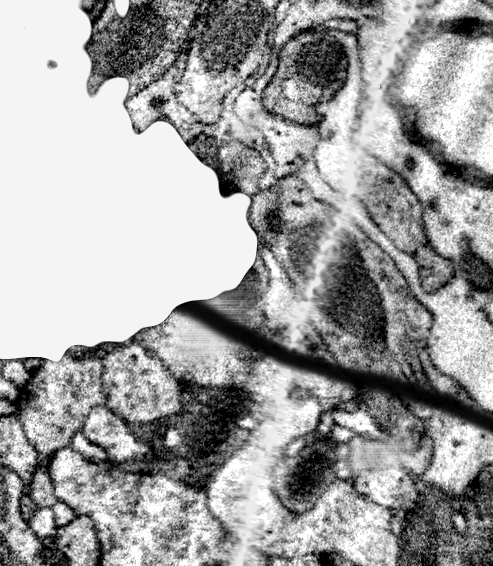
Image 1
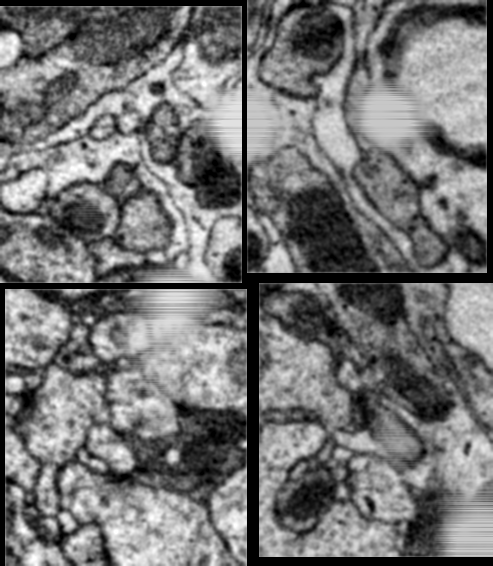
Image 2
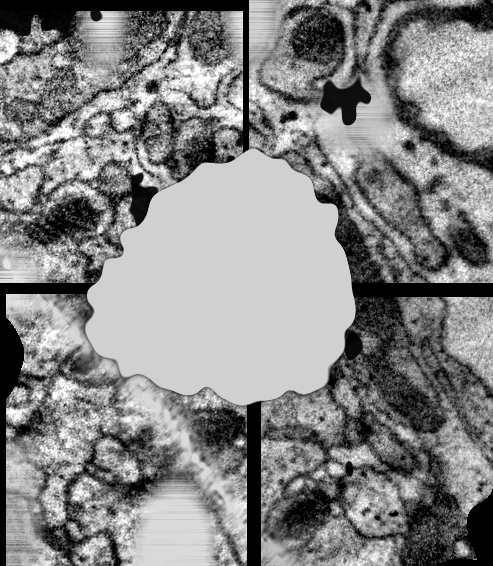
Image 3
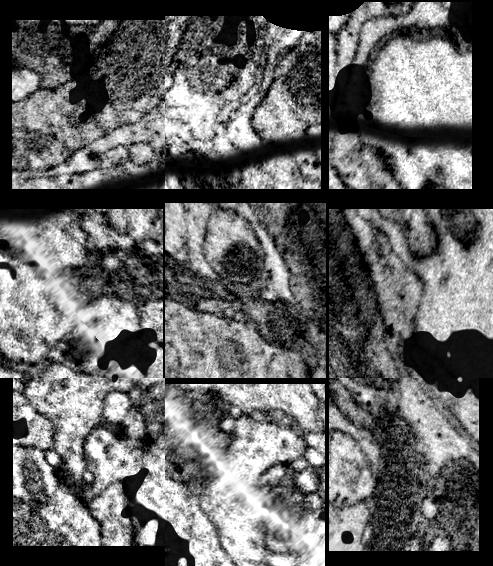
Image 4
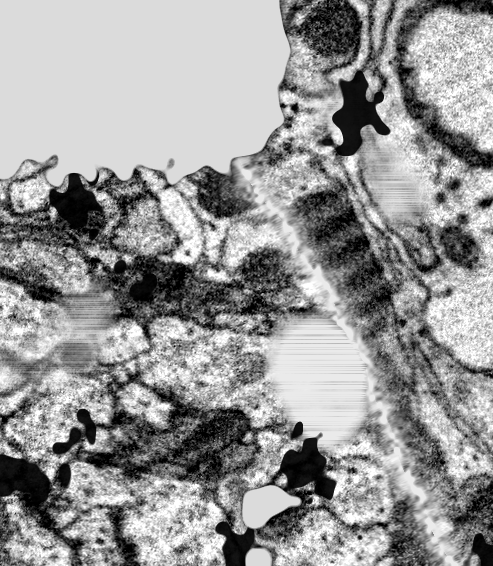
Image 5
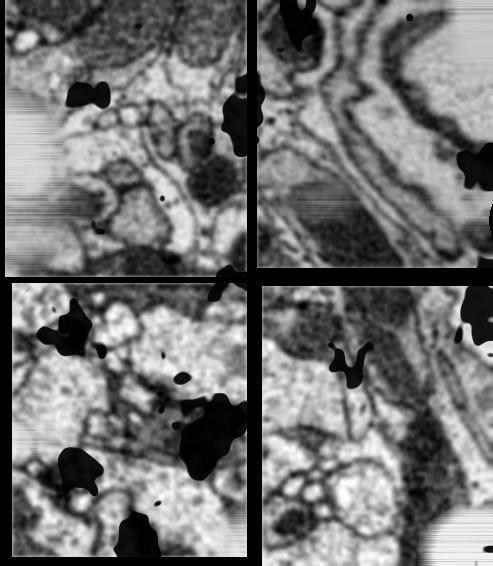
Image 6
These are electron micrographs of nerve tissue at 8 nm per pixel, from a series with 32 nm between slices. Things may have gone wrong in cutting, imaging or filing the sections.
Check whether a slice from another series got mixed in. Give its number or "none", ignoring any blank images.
none

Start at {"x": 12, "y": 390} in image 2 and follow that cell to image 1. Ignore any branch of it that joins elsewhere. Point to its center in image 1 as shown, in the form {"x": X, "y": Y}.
{"x": 13, "y": 370}

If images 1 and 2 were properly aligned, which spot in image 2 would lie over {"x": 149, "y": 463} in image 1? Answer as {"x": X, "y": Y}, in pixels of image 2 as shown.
{"x": 152, "y": 478}

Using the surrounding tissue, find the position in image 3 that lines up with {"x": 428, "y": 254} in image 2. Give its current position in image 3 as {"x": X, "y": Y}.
{"x": 431, "y": 258}

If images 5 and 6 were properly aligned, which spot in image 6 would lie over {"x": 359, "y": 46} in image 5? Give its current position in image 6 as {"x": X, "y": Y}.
{"x": 324, "y": 53}

